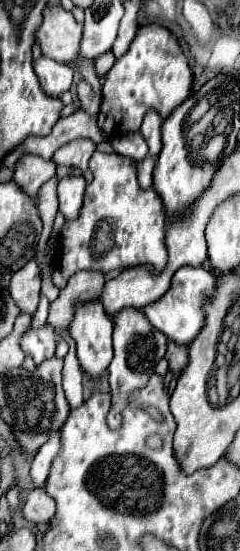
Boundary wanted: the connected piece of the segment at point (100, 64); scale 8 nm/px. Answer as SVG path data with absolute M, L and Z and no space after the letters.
M105 52L101 58L97 58L95 60L95 70L97 70L97 76L105 76L109 70L111 70L111 66L115 64L115 56L113 56L113 52Z

